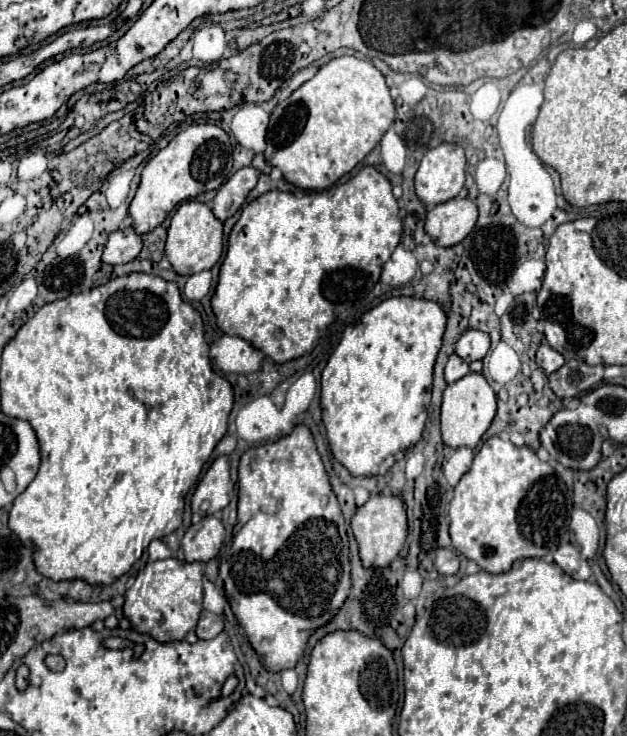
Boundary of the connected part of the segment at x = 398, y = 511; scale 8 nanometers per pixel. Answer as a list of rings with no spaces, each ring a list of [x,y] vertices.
[[[372,495],[366,505],[362,505],[354,519],[352,519],[352,531],[358,541],[358,551],[362,565],[366,569],[370,567],[388,567],[400,553],[406,541],[406,509],[400,497],[396,495]]]

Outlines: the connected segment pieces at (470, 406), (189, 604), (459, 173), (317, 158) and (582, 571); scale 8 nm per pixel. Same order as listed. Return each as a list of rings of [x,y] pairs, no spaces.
[[[470,371],[462,379],[450,383],[444,389],[440,410],[440,431],[444,445],[456,449],[456,447],[476,447],[490,427],[492,419],[496,415],[496,393],[488,385],[482,373]]]
[[[176,557],[150,561],[126,591],[124,615],[138,633],[148,633],[156,641],[180,641],[196,627],[202,613],[202,565],[186,563]]]
[[[440,143],[430,149],[416,171],[414,187],[418,199],[426,207],[440,205],[454,199],[464,187],[466,155],[460,145]]]
[[[336,57],[318,73],[300,85],[286,101],[278,103],[270,115],[266,151],[264,157],[268,165],[278,167],[284,179],[300,189],[328,189],[342,175],[350,173],[382,139],[386,129],[394,121],[394,99],[386,87],[384,75],[366,59],[358,57]]]
[[[560,545],[554,551],[554,561],[574,579],[590,579],[592,571],[590,565],[580,557],[578,549],[574,545]]]

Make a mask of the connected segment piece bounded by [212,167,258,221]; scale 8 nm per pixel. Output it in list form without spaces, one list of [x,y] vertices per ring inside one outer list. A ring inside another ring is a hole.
[[[242,167],[240,171],[236,171],[218,189],[218,193],[214,197],[212,213],[220,221],[226,221],[228,217],[232,217],[242,207],[242,203],[246,201],[246,195],[254,189],[256,183],[258,183],[258,171],[254,167]]]

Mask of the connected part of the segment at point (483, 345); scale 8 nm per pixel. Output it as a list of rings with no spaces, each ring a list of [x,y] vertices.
[[[478,329],[464,331],[456,343],[456,355],[462,357],[466,363],[484,359],[488,349],[490,349],[490,337],[488,333],[478,331]]]

